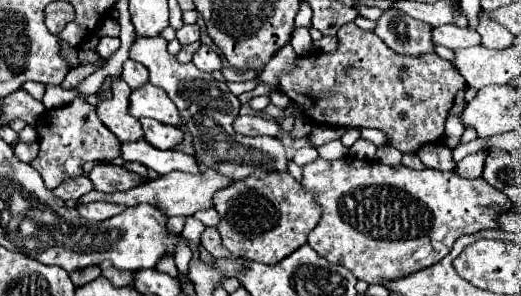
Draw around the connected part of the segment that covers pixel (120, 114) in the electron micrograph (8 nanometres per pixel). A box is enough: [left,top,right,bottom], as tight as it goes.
[97,80,143,142]

